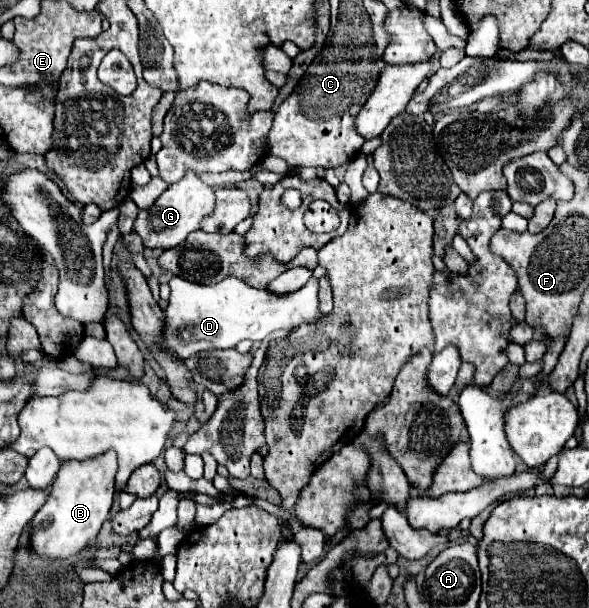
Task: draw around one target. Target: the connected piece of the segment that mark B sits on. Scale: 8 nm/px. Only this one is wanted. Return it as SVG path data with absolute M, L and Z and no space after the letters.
M113 450L83 462L65 460L49 488L45 506L41 506L33 518L33 552L49 558L69 558L85 550L87 544L97 538L103 522L109 516L115 496L115 474L117 454Z

